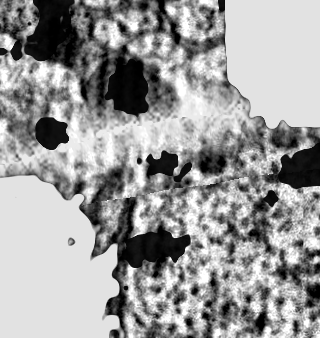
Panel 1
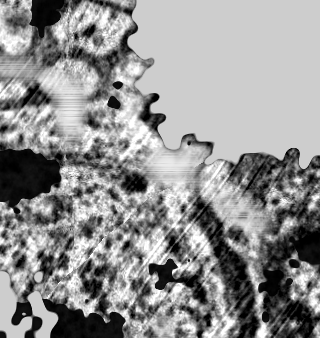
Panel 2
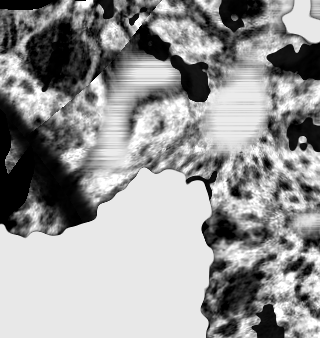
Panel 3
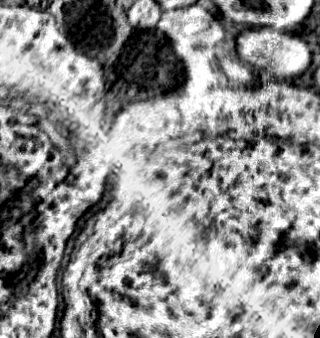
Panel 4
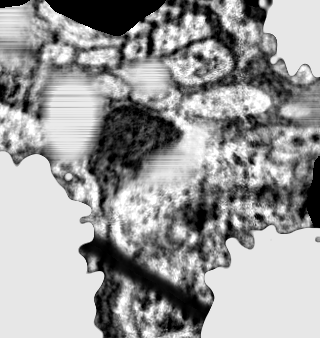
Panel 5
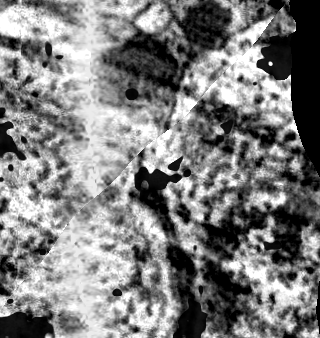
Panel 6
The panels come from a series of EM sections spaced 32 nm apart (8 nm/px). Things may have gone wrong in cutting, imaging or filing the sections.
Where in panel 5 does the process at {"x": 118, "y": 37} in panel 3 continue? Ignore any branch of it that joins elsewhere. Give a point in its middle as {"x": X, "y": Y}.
{"x": 108, "y": 85}

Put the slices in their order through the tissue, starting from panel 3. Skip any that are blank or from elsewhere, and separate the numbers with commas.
3, 4, 2, 6, 1, 5

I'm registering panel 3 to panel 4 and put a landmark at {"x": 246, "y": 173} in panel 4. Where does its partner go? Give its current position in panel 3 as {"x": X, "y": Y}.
{"x": 254, "y": 166}

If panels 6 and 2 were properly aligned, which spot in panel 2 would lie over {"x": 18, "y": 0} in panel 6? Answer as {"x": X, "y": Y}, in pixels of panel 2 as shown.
{"x": 65, "y": 53}

